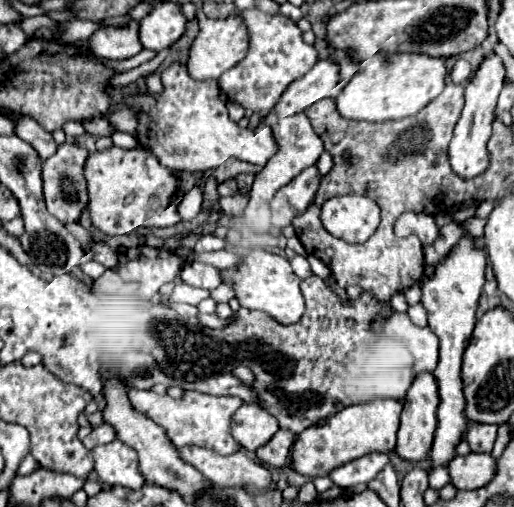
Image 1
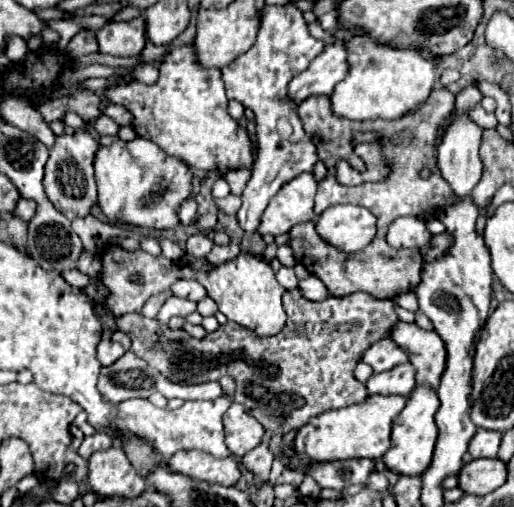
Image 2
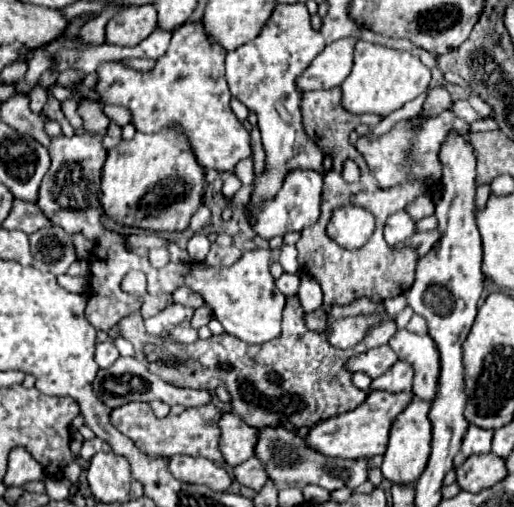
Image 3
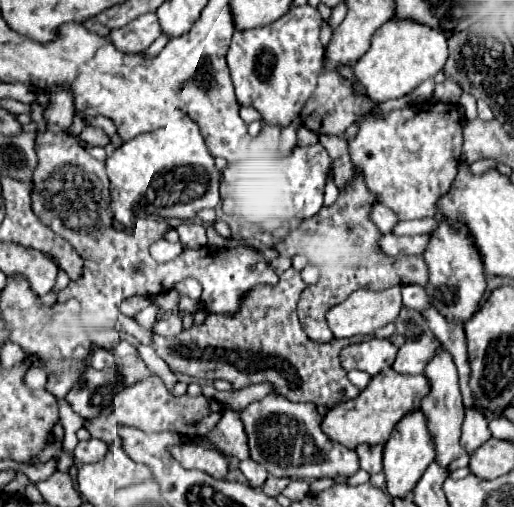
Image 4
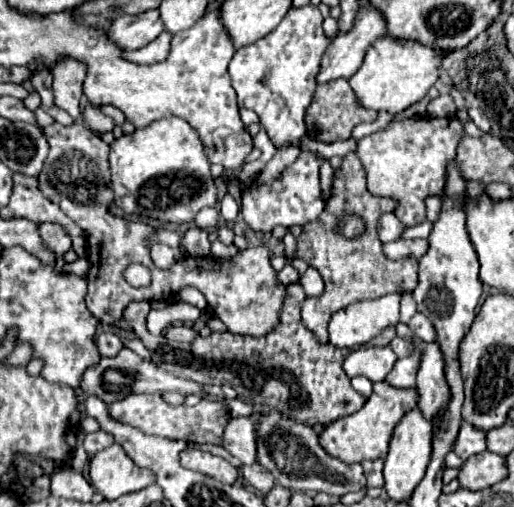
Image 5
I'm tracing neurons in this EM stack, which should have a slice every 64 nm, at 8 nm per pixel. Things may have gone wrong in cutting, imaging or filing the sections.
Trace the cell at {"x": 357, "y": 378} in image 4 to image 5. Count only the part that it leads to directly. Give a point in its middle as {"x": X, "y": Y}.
{"x": 363, "y": 385}

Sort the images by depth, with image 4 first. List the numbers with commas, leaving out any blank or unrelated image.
4, 5, 3, 2, 1

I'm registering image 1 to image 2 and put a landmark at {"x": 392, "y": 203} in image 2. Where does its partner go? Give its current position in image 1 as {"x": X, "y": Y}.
{"x": 396, "y": 194}

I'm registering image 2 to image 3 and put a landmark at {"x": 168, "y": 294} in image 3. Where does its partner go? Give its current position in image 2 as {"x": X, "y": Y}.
{"x": 169, "y": 291}

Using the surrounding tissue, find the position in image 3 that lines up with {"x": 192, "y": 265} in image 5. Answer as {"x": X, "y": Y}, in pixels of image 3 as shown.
{"x": 188, "y": 269}

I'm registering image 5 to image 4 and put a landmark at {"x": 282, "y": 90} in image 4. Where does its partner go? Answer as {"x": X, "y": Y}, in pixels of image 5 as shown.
{"x": 285, "y": 95}

